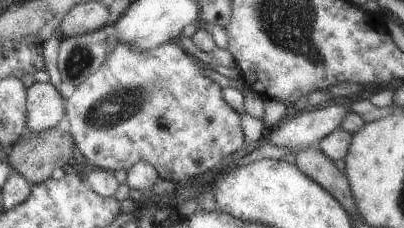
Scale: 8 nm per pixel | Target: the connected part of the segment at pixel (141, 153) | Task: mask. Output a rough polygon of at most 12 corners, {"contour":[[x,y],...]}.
{"contour":[[177,41],[118,43],[65,99],[88,164],[200,177],[241,116]]}

